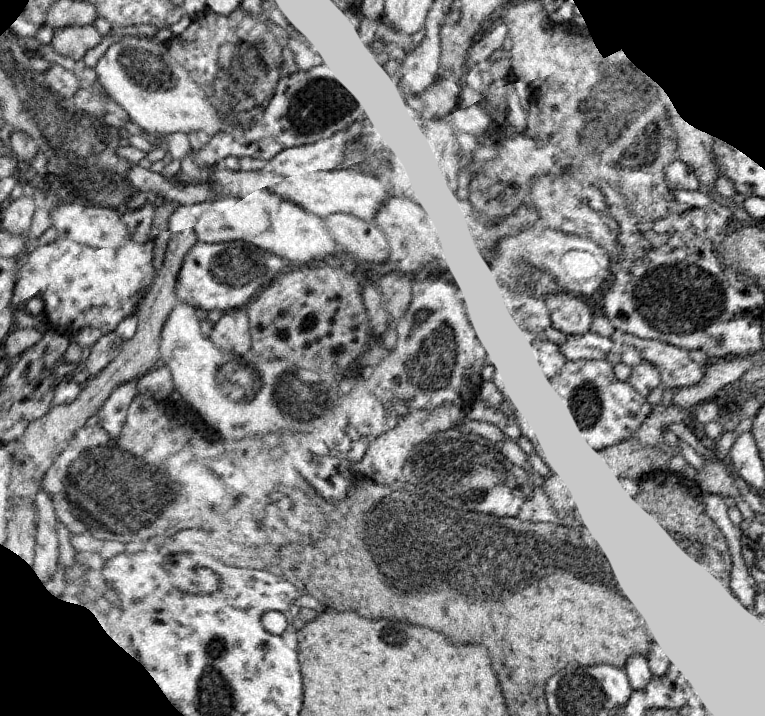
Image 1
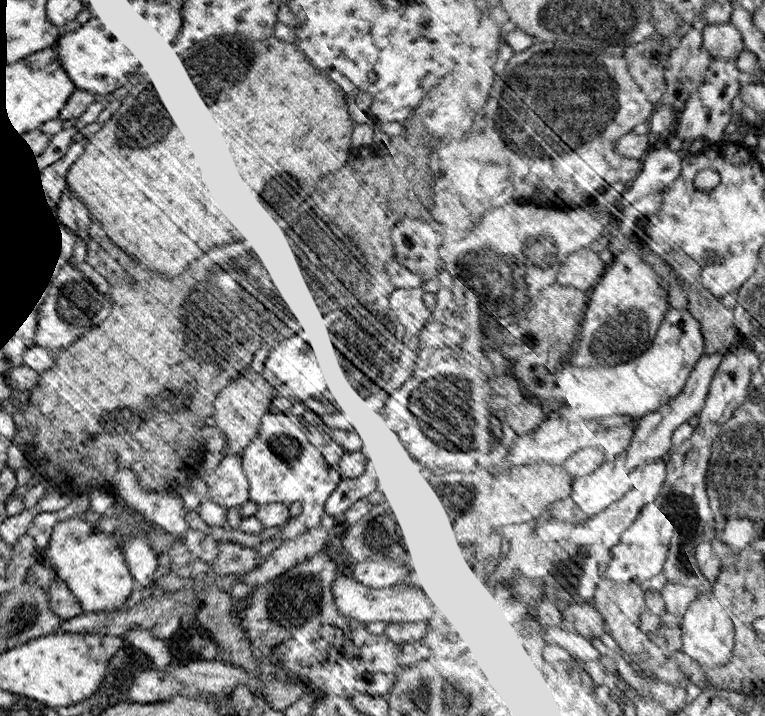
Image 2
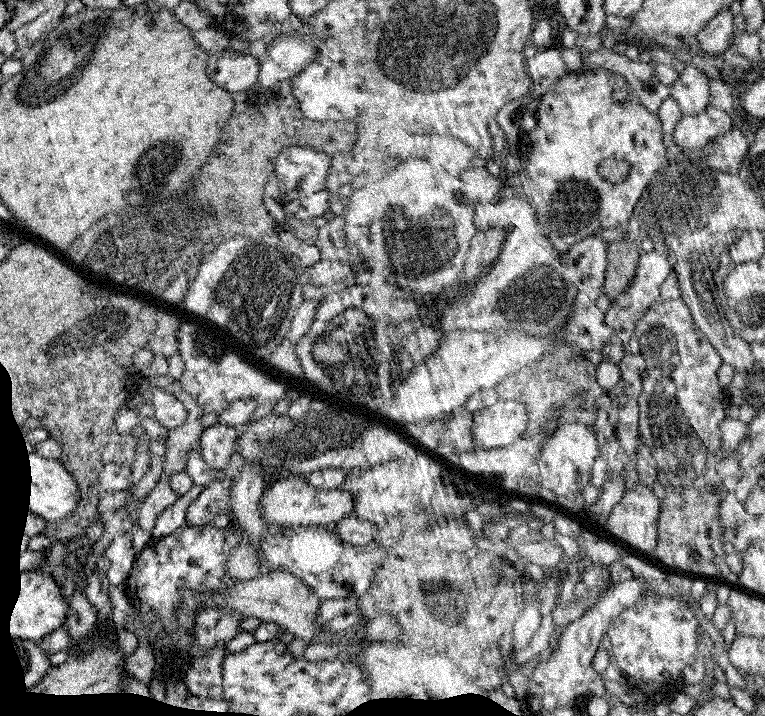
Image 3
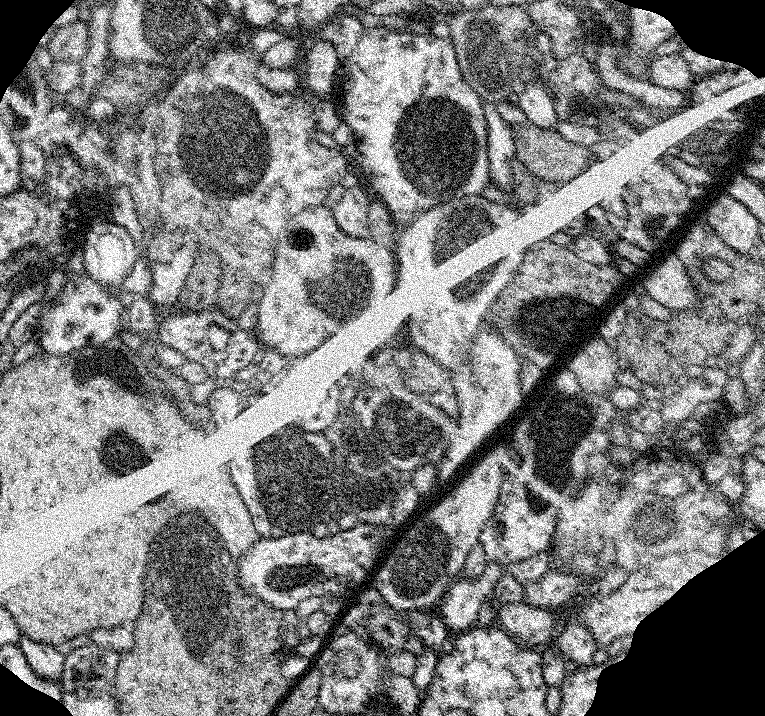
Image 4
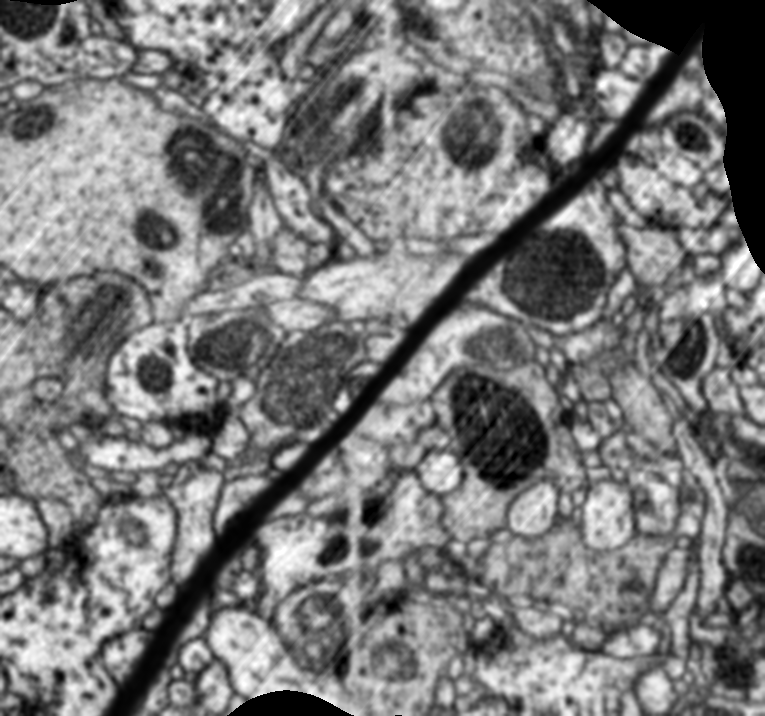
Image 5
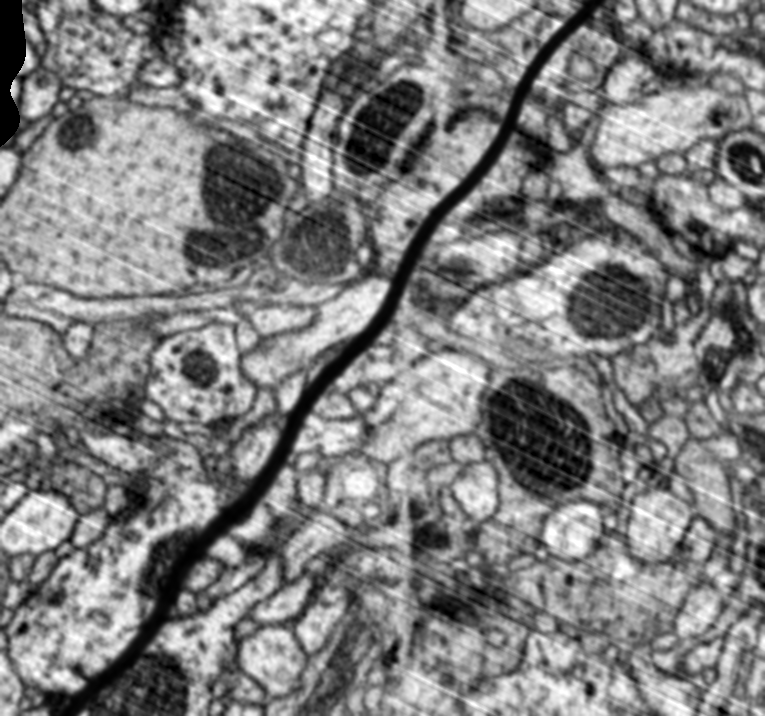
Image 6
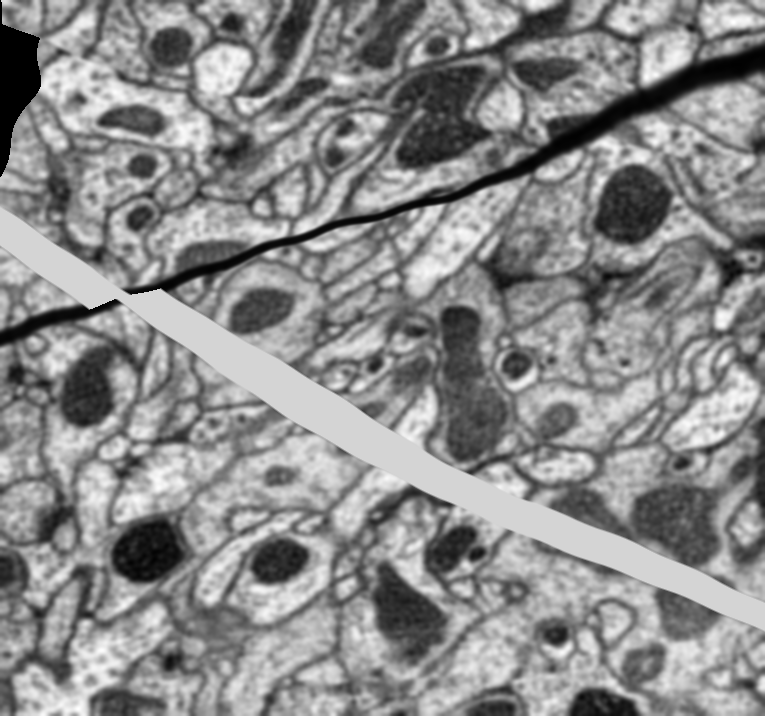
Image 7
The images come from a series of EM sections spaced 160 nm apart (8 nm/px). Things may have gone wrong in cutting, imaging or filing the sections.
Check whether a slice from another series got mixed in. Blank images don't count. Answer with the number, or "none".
7

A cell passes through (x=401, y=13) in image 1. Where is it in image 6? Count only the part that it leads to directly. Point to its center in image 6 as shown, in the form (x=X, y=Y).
(x=659, y=522)

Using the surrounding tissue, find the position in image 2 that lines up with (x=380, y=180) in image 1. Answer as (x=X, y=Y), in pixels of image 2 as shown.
(x=614, y=510)

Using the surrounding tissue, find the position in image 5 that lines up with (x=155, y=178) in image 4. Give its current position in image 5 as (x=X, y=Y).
(x=405, y=95)

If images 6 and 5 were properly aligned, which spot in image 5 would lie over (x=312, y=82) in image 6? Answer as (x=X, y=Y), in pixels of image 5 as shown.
(x=262, y=75)

